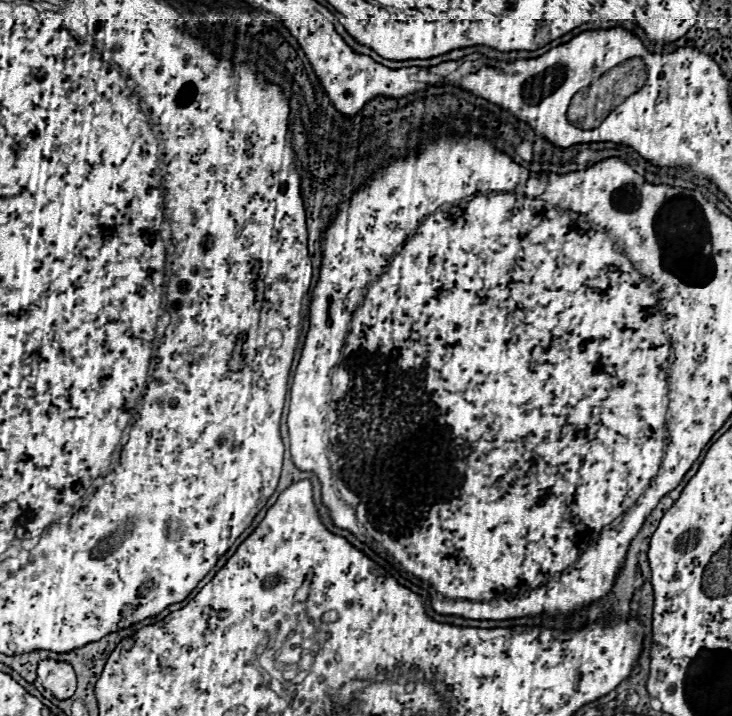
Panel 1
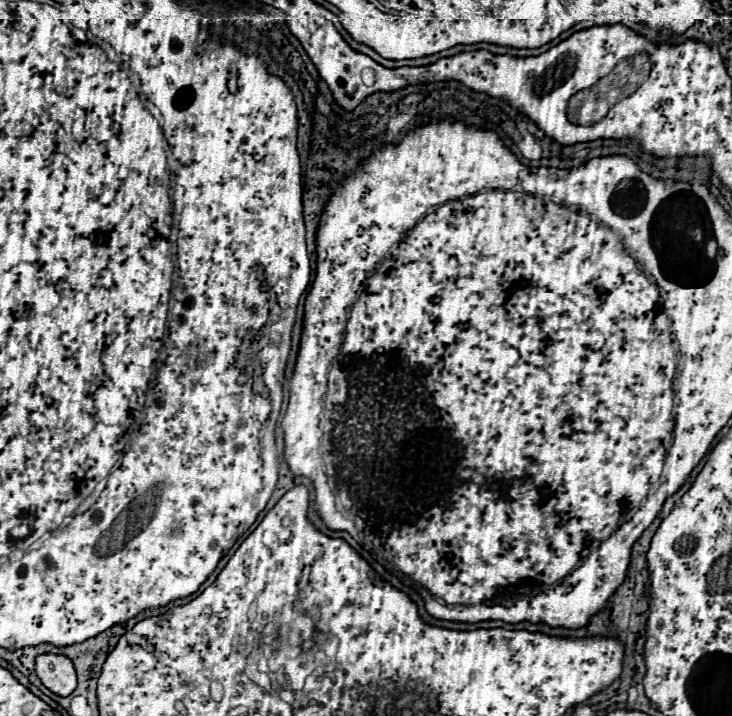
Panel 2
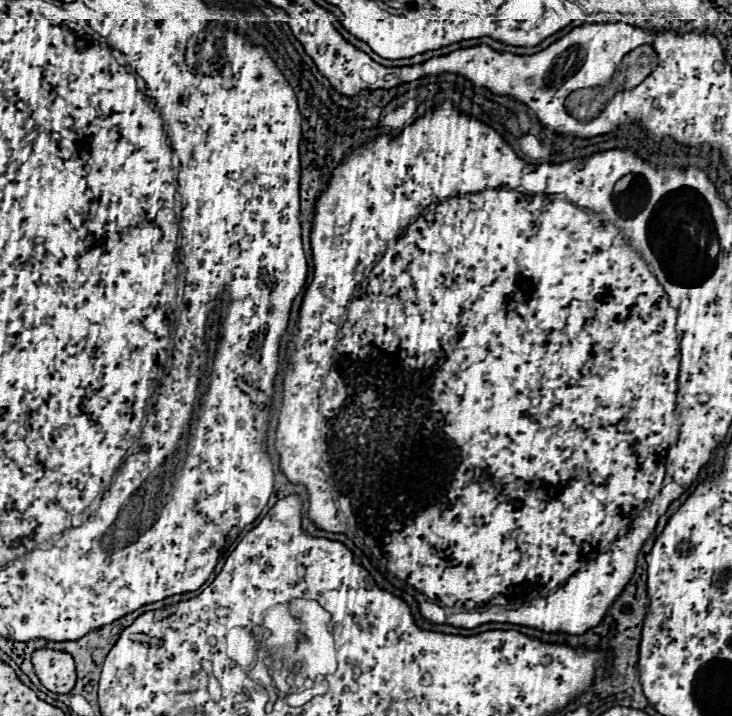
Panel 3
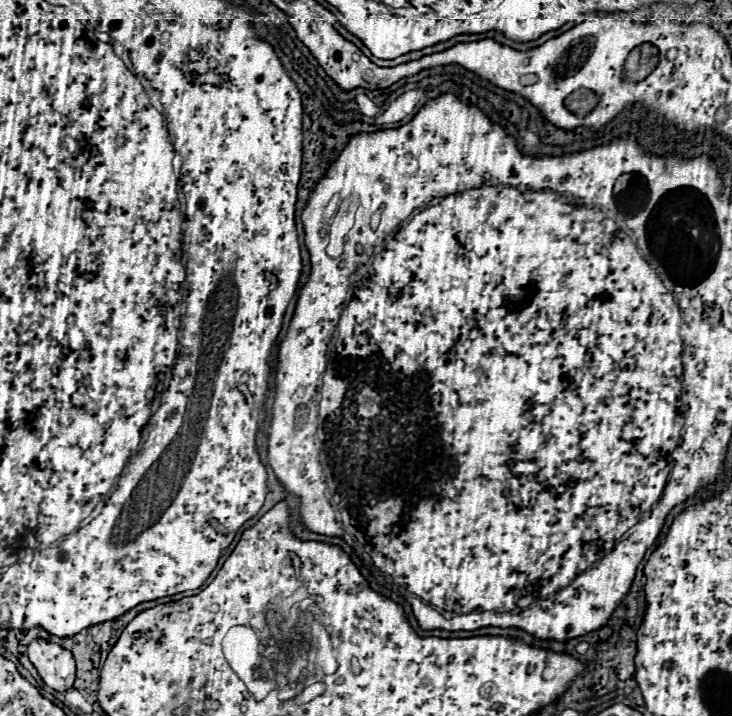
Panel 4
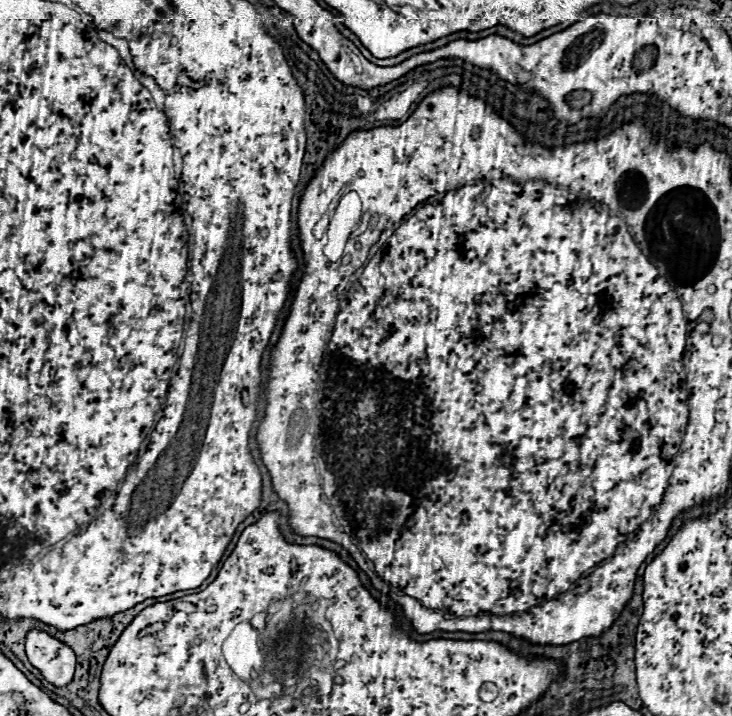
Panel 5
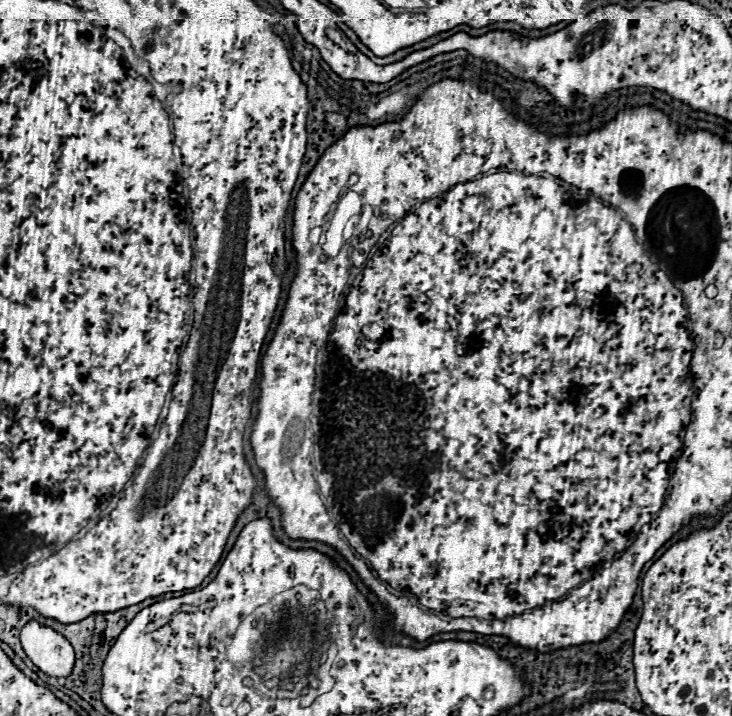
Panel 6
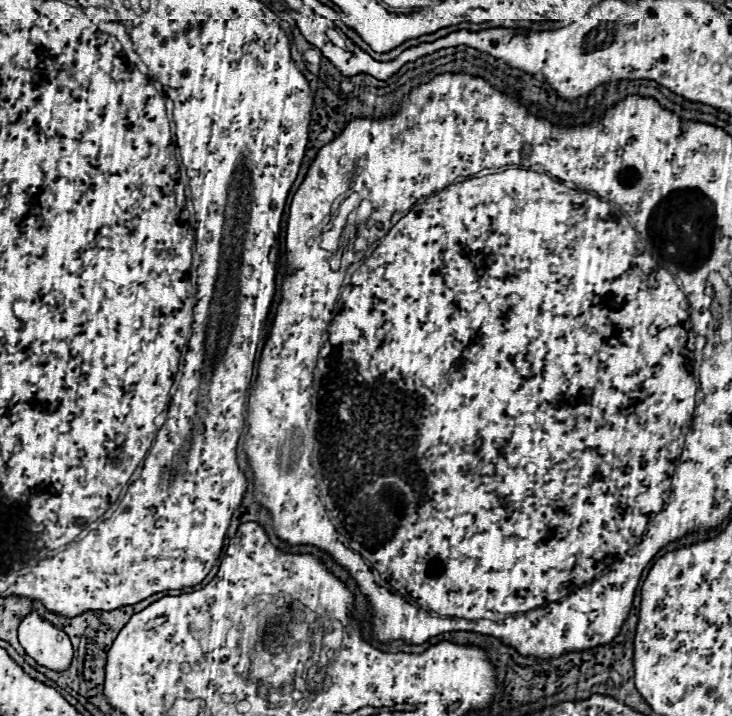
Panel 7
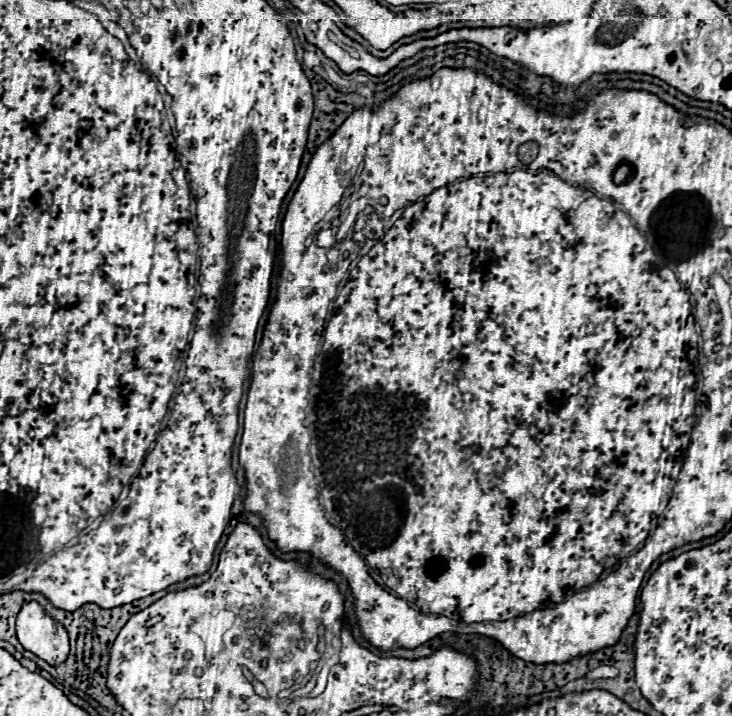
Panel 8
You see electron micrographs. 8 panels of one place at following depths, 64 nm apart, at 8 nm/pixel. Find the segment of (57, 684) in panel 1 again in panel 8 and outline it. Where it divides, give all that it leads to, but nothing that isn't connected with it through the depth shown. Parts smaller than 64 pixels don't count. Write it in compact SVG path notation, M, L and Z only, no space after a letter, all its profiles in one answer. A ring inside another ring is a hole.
M30 602L20 610L16 618L16 632L20 644L40 660L50 666L66 662L70 654L68 634L60 624L44 614L38 602Z

